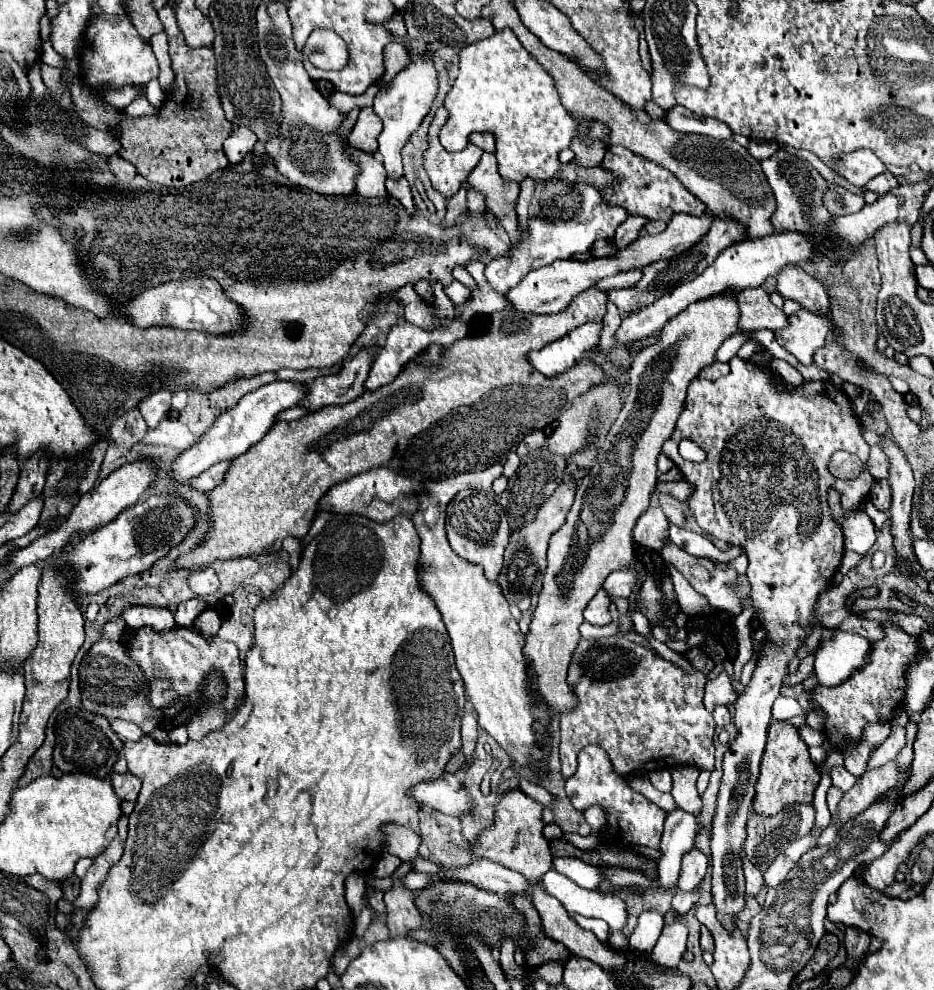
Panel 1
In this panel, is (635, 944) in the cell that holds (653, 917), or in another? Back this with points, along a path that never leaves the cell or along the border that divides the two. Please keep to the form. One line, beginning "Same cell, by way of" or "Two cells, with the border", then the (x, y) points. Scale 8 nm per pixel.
Same cell, by way of (645, 932)

